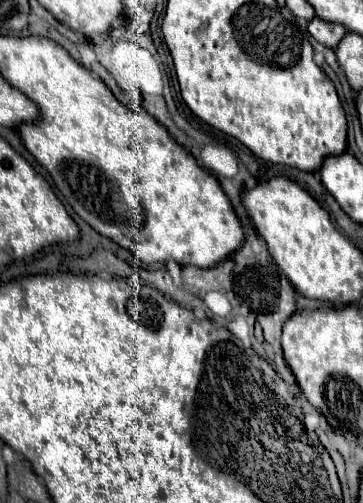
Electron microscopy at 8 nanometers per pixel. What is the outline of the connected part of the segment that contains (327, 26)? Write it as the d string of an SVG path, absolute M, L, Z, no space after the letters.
M314 17L314 19L310 21L308 31L310 31L310 35L312 35L318 43L322 43L322 45L326 45L326 47L332 47L332 49L334 49L334 47L340 43L340 39L346 35L346 27L344 27L344 25L328 23L328 21L322 21L322 19L318 19L318 17Z

